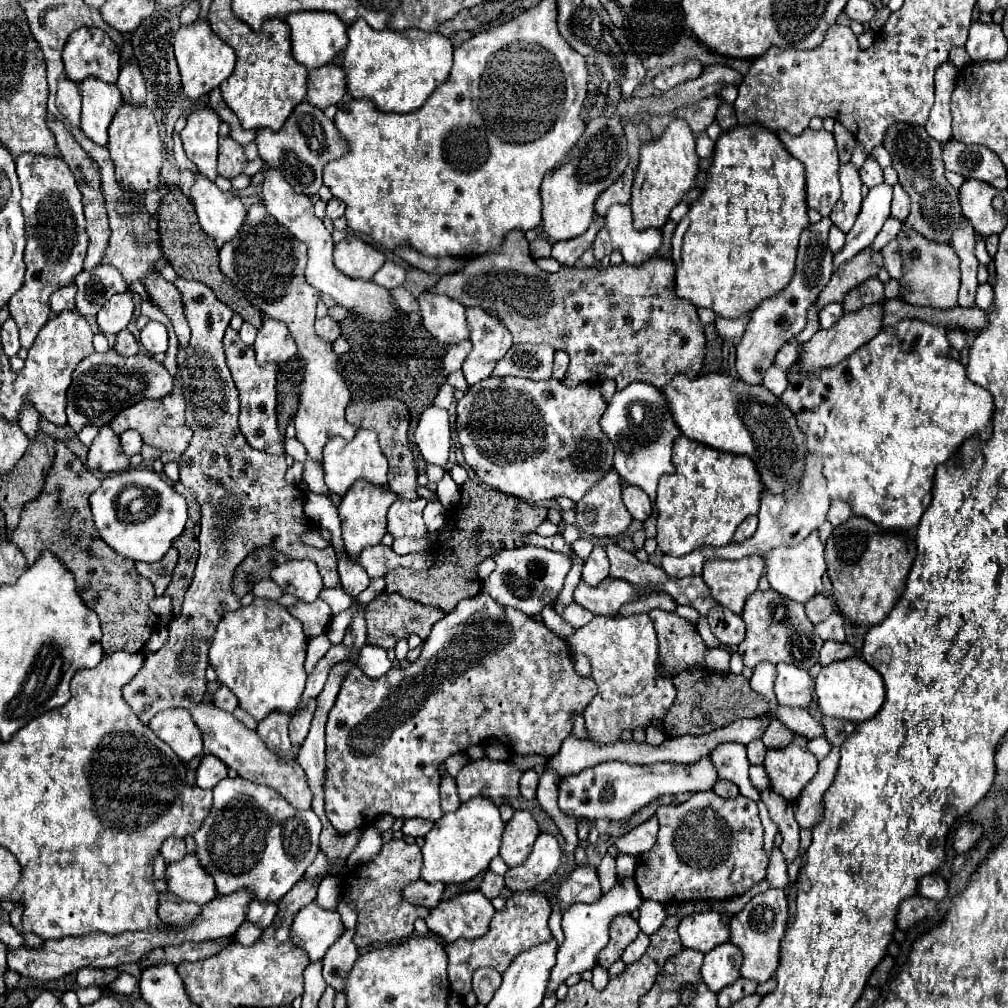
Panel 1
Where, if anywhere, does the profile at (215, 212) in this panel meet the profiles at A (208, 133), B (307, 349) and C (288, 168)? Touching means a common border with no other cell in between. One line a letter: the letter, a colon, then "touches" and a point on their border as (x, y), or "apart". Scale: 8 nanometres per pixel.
A: touches (205, 176)
B: touches (239, 230)
C: apart

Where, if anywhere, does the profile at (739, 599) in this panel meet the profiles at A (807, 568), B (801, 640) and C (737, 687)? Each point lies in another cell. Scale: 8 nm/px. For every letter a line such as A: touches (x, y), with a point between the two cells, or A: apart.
A: touches (764, 566)
B: touches (747, 599)
C: apart

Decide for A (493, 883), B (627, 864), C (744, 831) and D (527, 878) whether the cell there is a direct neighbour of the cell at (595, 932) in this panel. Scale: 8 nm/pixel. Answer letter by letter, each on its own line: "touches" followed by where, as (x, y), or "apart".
A: apart
B: touches (624, 878)
C: touches (637, 888)
D: apart

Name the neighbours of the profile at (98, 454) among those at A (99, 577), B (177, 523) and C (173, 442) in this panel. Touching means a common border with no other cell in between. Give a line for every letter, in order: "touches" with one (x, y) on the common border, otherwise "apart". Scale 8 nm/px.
A: touches (89, 469)
B: touches (119, 472)
C: touches (113, 430)

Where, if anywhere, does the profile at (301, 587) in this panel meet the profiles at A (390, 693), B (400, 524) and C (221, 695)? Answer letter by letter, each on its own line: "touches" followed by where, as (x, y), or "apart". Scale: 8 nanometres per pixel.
A: apart
B: apart
C: apart

